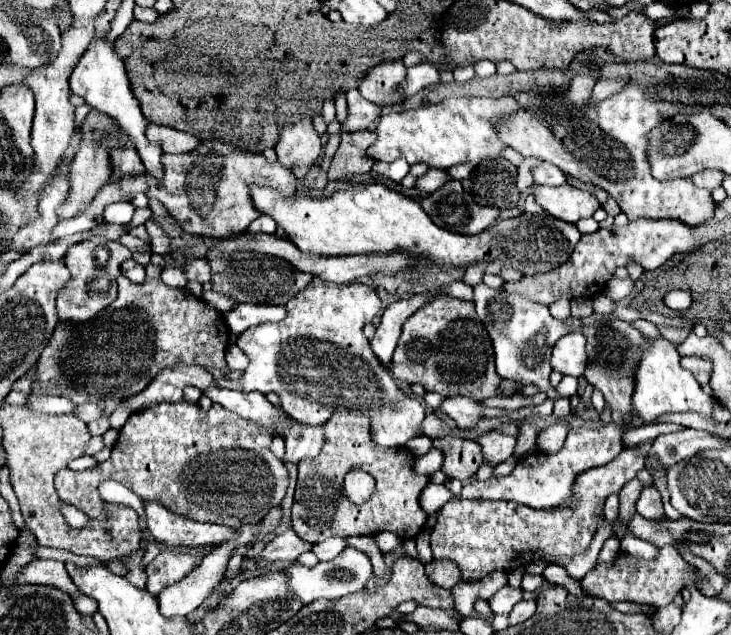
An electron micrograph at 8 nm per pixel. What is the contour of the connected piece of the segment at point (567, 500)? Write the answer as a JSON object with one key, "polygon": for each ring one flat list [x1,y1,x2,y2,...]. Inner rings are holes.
{"polygon":[[615,422,599,428,575,428,569,430,565,446,557,454,533,452,527,458,521,458,515,470,509,476,491,476,489,480,469,480,463,486,465,500,513,500,517,504,537,508,537,510,553,510,557,506,573,506,575,502,575,478,583,470,591,470,611,462,621,450,621,428]]}

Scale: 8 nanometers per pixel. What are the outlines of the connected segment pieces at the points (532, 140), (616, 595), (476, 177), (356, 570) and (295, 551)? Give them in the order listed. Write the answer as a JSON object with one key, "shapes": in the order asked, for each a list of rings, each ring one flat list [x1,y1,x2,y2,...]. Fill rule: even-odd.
{"shapes":[[[577,74,561,94,557,90,509,92,519,102,519,110,495,122,499,140,523,156,547,160,565,174,603,188,617,200,629,220,675,218,689,226,705,224,715,210,709,190,695,186,689,178,657,180,651,174,647,134,665,122,657,100,647,98,643,86,627,84,615,96,593,102,593,86,595,76]],[[663,546,659,548,657,558,645,560,639,556,619,556,619,564,613,562,599,562,595,564,593,570,589,570,581,580,581,588,585,594,595,596,595,598,605,598,607,602,635,602,635,604,651,604,651,606,665,606,673,600,675,592,683,588,683,576,693,574,693,582,697,576,697,570,689,566,679,552,673,546]],[[505,158,485,160,479,164,469,178,463,180,465,192,469,192,481,206,511,208,519,202,515,186,517,170]],[[345,548,335,560,319,562,315,568,307,568,307,566,295,562,295,564,289,564,289,566,281,566,281,572,289,578,289,590,291,590,293,598,297,598,301,602,301,606,311,604,317,598,337,600,337,598,343,598,351,592,363,590,365,584,369,582,369,578,373,576,369,558,355,548]],[[287,528,285,532,277,534,271,542,267,542,259,558,245,558,243,572,257,572,259,568,265,568,271,562,295,562,307,550,311,550,311,544,303,542,293,528]]]}

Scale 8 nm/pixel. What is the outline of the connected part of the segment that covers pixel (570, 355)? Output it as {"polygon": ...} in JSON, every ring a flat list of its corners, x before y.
{"polygon":[[567,334,559,338,553,348,551,366,553,370,569,376,583,376,587,366,587,350,585,350,585,336,583,334]]}

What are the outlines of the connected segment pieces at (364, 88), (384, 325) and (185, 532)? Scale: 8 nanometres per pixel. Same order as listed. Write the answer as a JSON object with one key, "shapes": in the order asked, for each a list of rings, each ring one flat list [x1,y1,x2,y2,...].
{"shapes":[[[379,62,379,66,371,66,371,70,367,70,367,74,361,76,357,90,361,92,361,96,369,102,375,104,385,104,385,94,389,94,391,90,397,88,399,82,403,82,405,78,405,64,399,62]],[[415,294,409,300,397,300,397,302,393,302,383,312,381,324,377,326,377,332,371,338,371,342,369,342,373,354,379,358,379,362,381,362,383,368,391,366,391,356,393,356,395,346,397,346,397,340,399,340,399,334,401,334,401,328,403,328,405,320,411,314,415,314,431,298,433,298,433,294,427,294,427,296]],[[143,502,147,528,155,542,167,546,217,546,229,540,235,530,217,524,199,524,195,520,187,520,181,514,167,510,159,502]]]}

